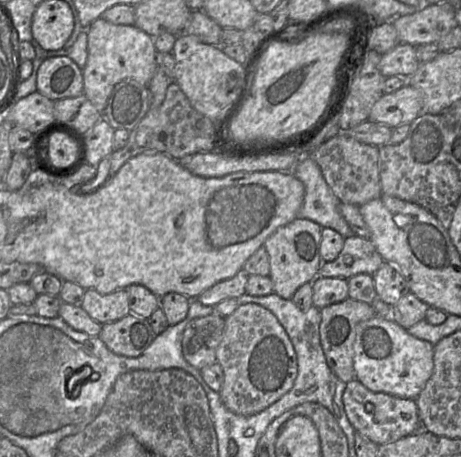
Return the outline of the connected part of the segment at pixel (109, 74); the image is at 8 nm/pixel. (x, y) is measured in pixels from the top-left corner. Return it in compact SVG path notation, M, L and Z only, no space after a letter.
M100 17L93 21L89 27L87 28L87 36L88 36L88 57L87 57L87 62L82 70L83 73L83 80L84 80L84 85L83 85L83 93L84 95L92 102L92 104L100 111L102 112L102 117L103 117L103 111L106 107L108 98L114 88L114 86L119 83L120 81L124 79L134 79L141 84L148 85L150 80L152 79L153 75L155 74L156 70L158 69L158 52L155 48L154 45L154 38L148 35L146 32L142 31L135 25L123 25L123 24L113 24L104 18Z

